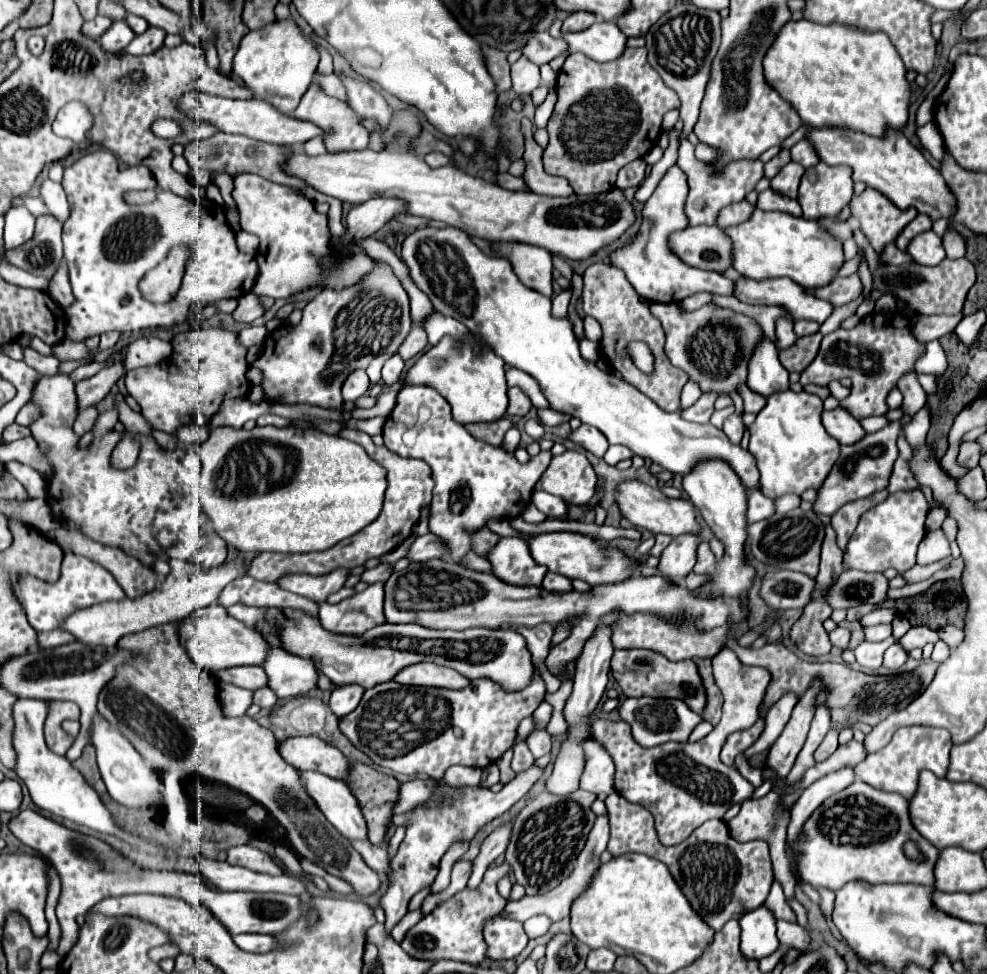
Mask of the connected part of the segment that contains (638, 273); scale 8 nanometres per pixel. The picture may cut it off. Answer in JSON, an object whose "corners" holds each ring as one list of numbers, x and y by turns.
{"corners":[[678,166,668,168,668,172,658,182,654,194,644,204,644,222,640,232,632,238,632,242,620,250,616,250,610,258,610,262,624,270,628,282,634,286,634,290,644,296,650,302,682,302,684,298,696,294,696,292,710,292,720,296,734,296,734,282,718,272,704,272,700,268,692,268,686,262,682,262,670,248,668,238,684,230,688,226,688,216,684,212,688,196,688,182,686,176]]}

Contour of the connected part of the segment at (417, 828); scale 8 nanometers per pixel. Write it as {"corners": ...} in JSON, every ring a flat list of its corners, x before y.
{"corners":[[532,764,528,770,518,772,516,778,512,782,508,782,498,794,494,794,492,790,482,790,478,786,474,786,474,788,436,788,436,794,446,796,444,808,424,810,422,806,418,806,412,812,404,814,400,818,394,818,394,824,406,822,408,828,406,828,406,836,404,836,400,848,398,848,398,854,392,858,390,888,384,894,384,898,380,900,380,906,386,912,386,924,384,924,386,934,390,934,392,928,408,912,408,900,416,892,420,892,422,888,426,888,434,882,440,858,444,856,448,846,458,838,464,838,464,840,470,842,472,836,478,832,478,828,488,824,496,816,504,814,512,804,516,804,524,794,528,794,528,790,536,784,536,780,542,774,544,774,544,768,540,768,538,764]]}

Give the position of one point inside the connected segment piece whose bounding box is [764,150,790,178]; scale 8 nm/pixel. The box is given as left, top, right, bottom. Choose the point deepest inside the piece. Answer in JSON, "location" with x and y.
{"location":[776,164]}

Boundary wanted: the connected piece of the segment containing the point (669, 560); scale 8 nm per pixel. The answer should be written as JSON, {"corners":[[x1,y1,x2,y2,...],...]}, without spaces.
{"corners":[[696,534,676,536,660,556,660,564,658,564,660,574,664,574,672,582,682,582,682,578,688,572,692,572,698,544,700,538]]}

